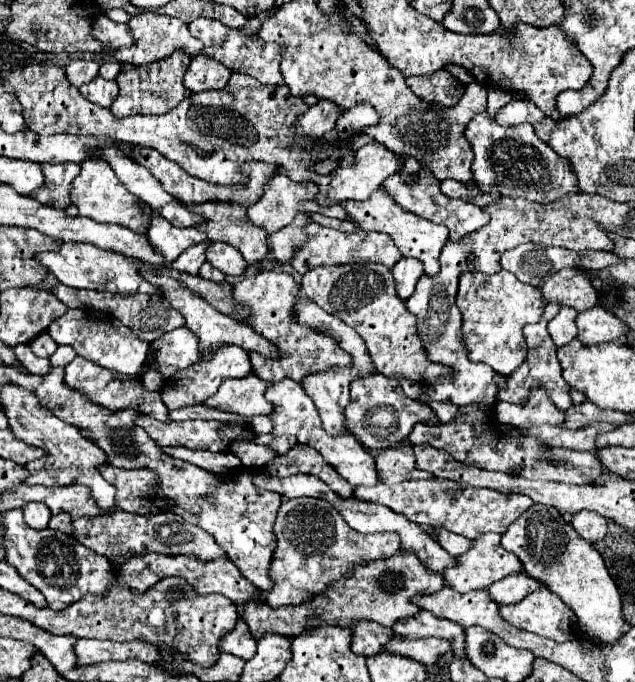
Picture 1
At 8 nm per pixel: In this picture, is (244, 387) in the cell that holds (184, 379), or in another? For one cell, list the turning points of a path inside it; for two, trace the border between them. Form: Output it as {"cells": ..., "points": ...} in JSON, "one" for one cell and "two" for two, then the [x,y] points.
{"cells":"two","points":[[203,403],[207,398],[217,393],[219,386],[225,380],[245,378],[245,376],[253,373]]}

